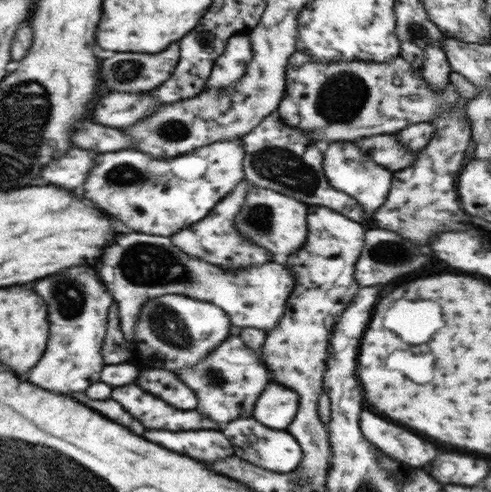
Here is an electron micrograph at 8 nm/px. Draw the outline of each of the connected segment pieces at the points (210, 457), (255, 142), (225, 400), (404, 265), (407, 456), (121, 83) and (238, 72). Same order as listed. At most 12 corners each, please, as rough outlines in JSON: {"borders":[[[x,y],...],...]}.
{"borders":[[[146,430],[144,438],[196,460],[234,456],[218,430]],[[268,115],[241,140],[245,180],[358,223],[323,152]],[[230,335],[174,370],[198,412],[224,426],[252,416],[271,374]],[[376,227],[354,266],[360,286],[426,266],[424,246]],[[368,410],[363,437],[392,459],[424,466],[432,444]],[[178,44],[160,54],[122,52],[102,60],[114,92],[148,92],[180,60]],[[250,34],[231,36],[205,88],[224,90],[246,74]]]}

